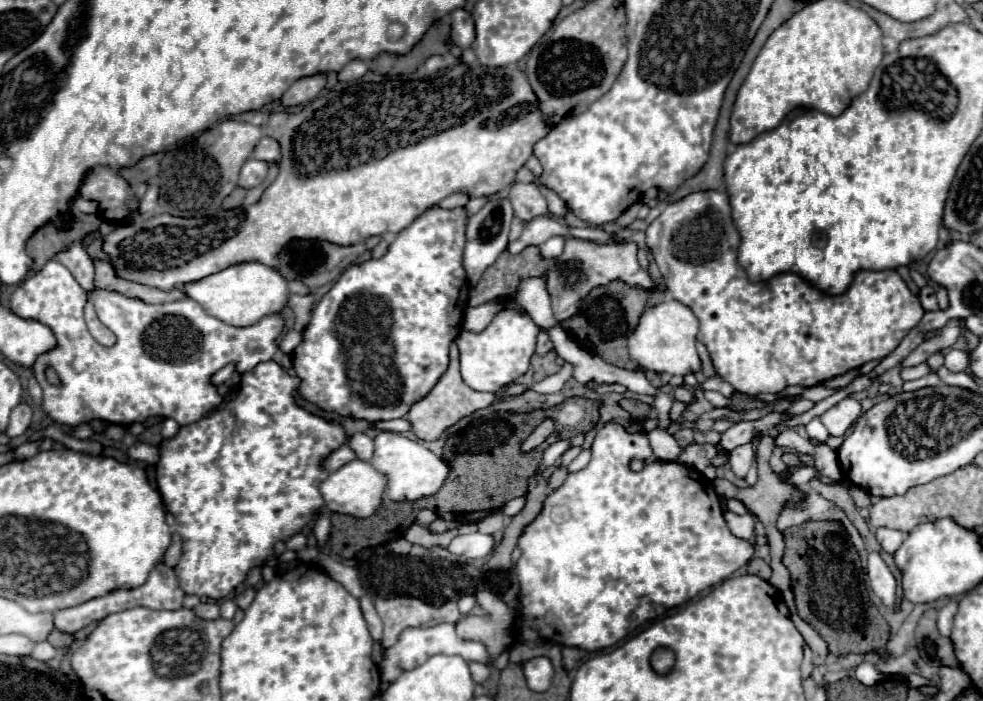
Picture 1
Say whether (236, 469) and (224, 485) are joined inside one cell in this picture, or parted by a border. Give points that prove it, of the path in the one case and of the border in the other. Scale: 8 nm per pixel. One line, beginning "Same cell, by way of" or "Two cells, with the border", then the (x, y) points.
Same cell, by way of (235, 481)

